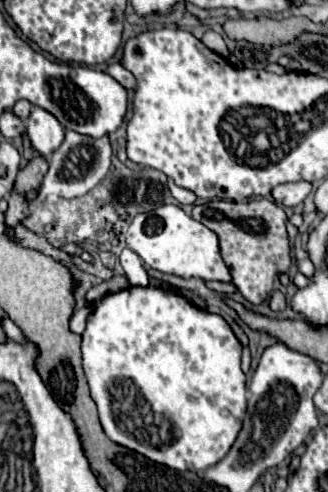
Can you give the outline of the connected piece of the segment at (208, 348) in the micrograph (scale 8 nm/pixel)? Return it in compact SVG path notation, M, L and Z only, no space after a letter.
M131 286L107 294L93 306L81 352L91 398L99 408L105 434L113 442L173 470L199 472L215 466L233 446L247 410L241 344L229 324L217 314L197 310L183 296L149 286Z

